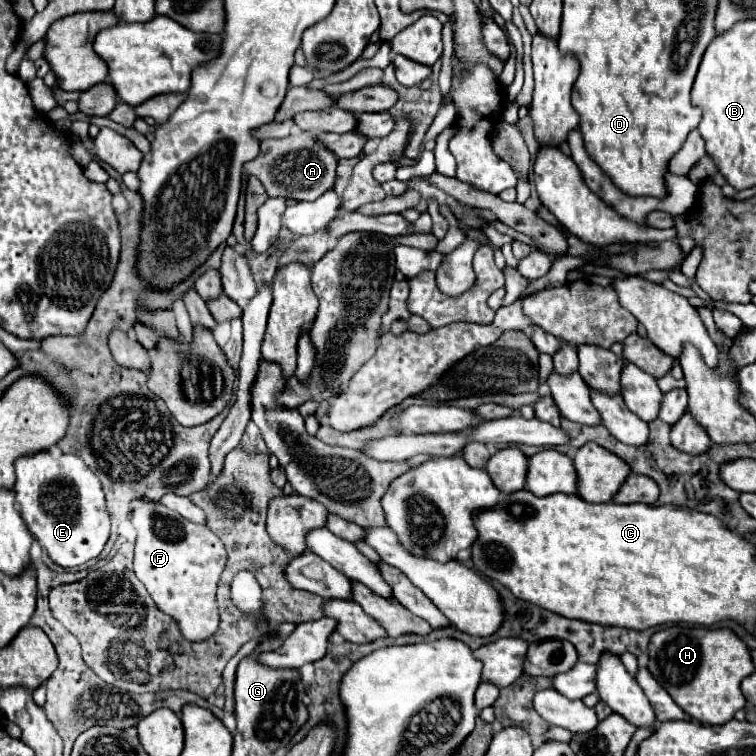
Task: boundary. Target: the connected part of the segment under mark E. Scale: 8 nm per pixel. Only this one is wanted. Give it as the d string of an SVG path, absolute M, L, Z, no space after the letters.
M50 452L16 460L16 504L30 534L44 546L50 560L62 568L74 568L100 556L110 538L110 512L102 484L74 454L54 458Z

